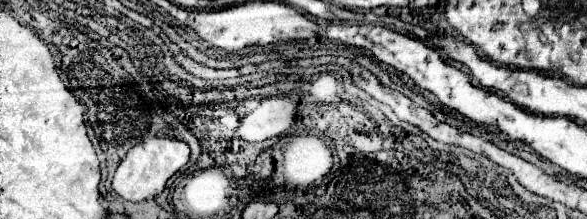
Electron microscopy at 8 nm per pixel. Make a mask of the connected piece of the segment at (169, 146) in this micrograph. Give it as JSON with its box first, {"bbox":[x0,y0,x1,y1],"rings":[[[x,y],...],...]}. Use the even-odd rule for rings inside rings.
{"bbox":[111,138,189,202],"rings":[[[149,138],[145,142],[139,142],[125,154],[113,176],[111,186],[121,198],[129,202],[143,202],[155,198],[157,194],[163,192],[167,180],[187,164],[187,160],[189,160],[189,146],[185,142],[175,138]]]}

